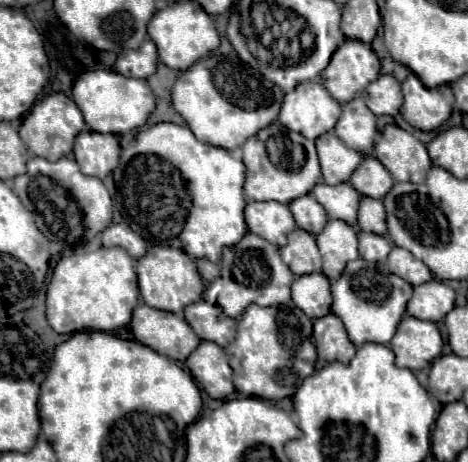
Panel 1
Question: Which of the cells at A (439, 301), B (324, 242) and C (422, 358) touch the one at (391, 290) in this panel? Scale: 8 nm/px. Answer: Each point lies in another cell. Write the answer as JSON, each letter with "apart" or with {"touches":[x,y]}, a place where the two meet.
{"A":{"touches":[409,301]},"B":{"touches":[344,269]},"C":{"touches":[396,330]}}

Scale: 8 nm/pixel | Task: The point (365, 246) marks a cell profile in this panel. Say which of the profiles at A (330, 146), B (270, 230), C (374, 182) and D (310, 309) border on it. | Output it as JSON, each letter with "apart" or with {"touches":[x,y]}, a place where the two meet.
{"A":"apart","B":"apart","C":"apart","D":"apart"}

